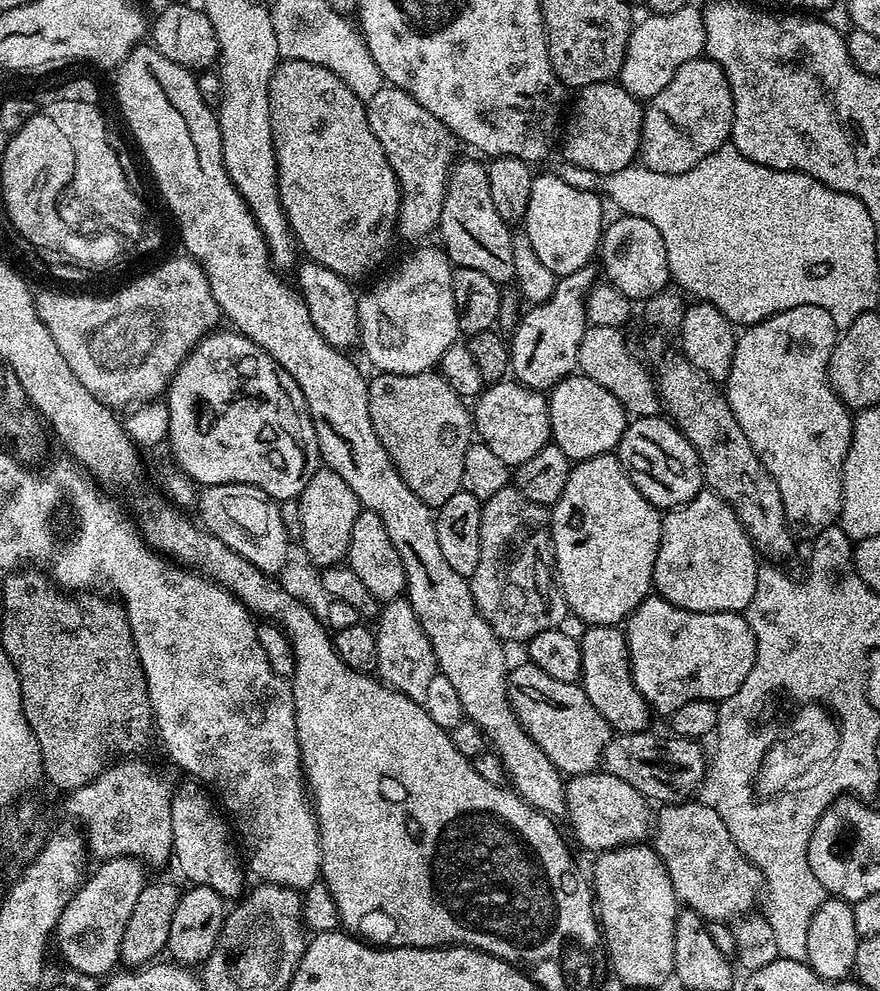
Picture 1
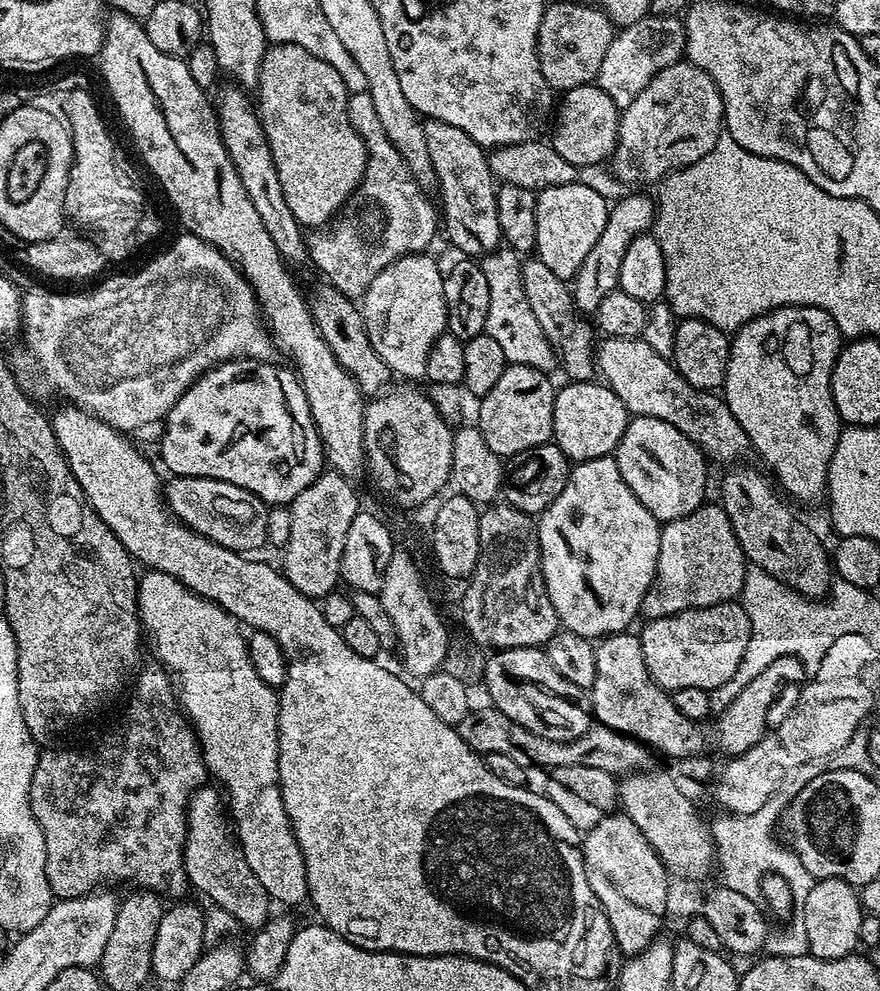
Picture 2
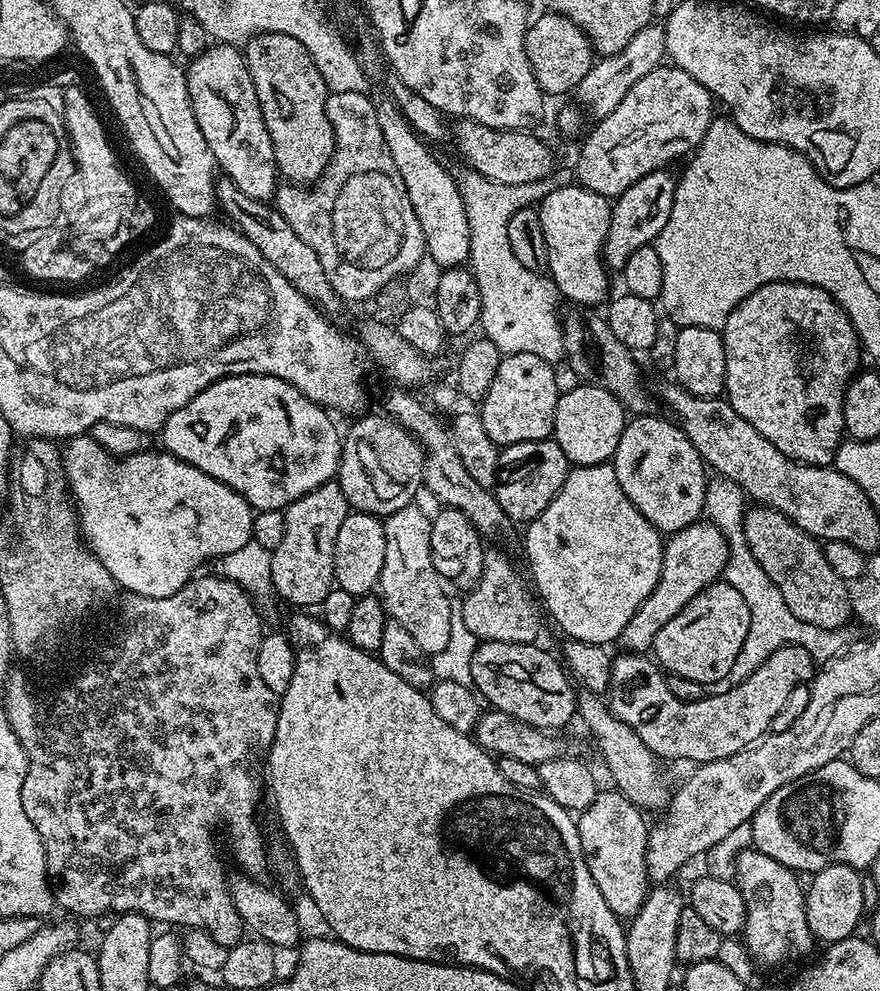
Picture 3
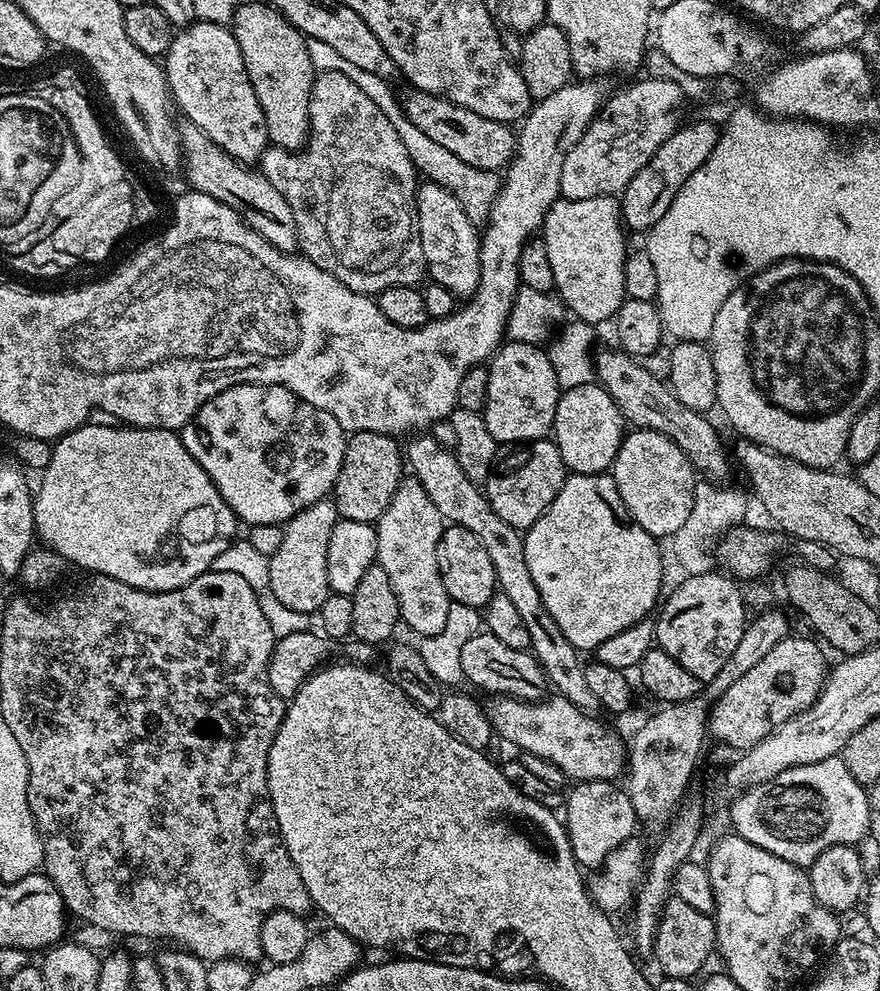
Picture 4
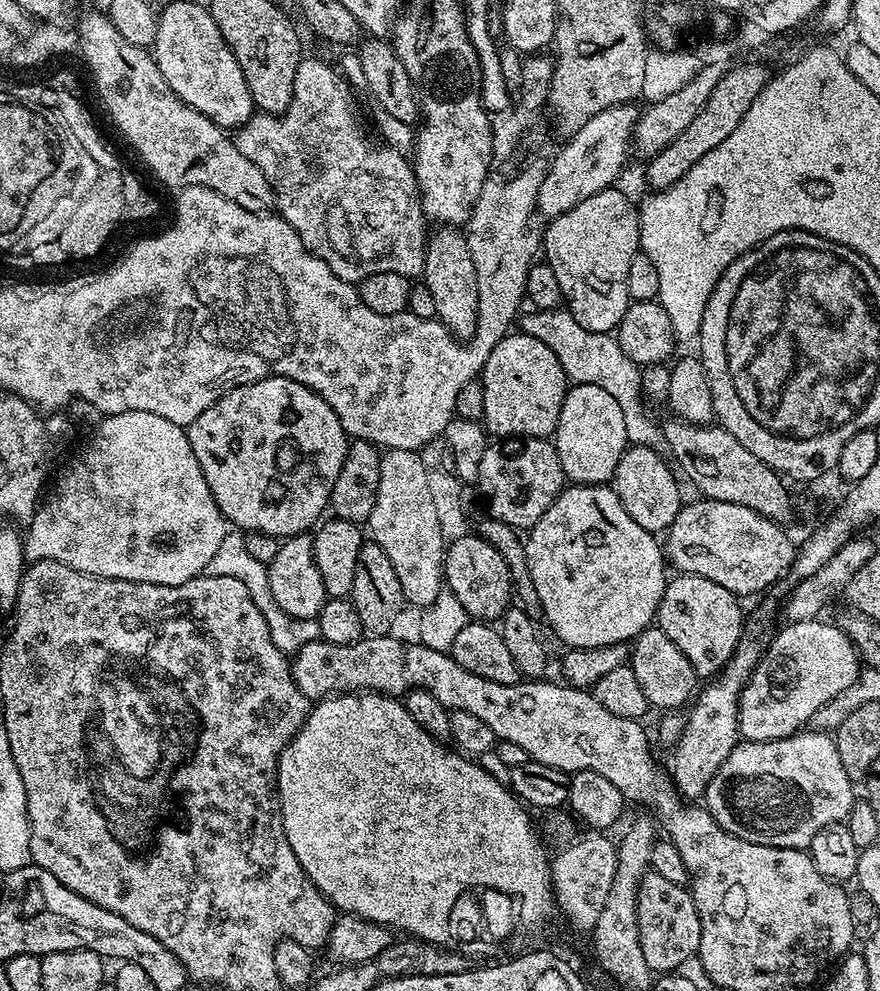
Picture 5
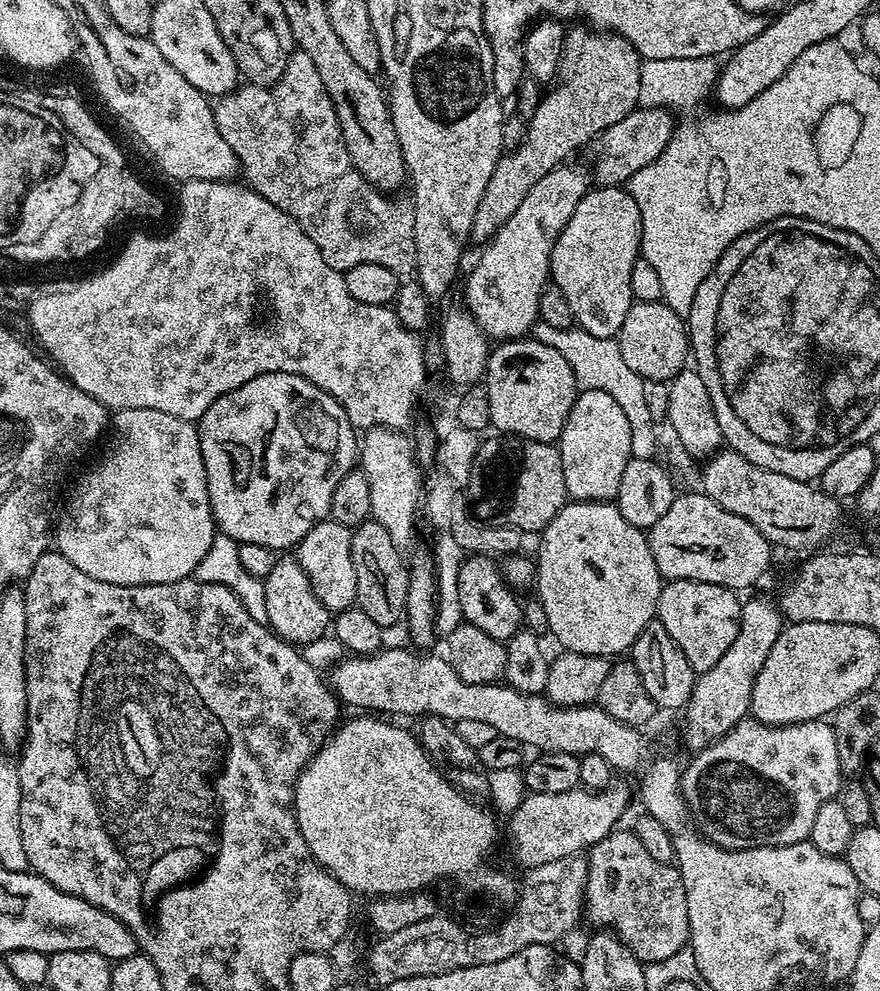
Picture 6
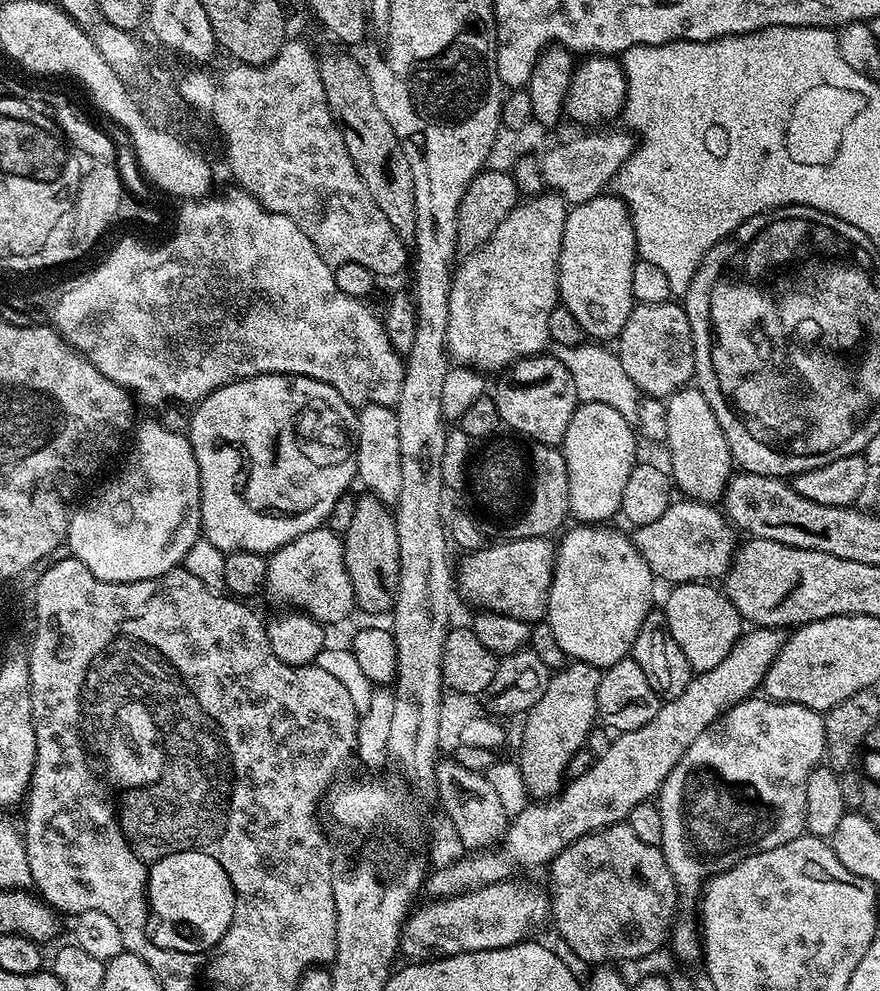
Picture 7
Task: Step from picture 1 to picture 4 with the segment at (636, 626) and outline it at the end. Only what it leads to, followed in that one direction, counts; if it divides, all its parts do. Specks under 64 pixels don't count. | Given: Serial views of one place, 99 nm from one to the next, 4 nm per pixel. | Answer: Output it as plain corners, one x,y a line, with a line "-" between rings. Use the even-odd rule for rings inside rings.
713,570
680,582
677,590
663,601
664,609
662,604
660,617
654,620
655,643
670,654
674,662
682,662
682,666
686,666
686,670
701,682
714,678
714,674
726,666
726,658
734,654
734,646
738,646
746,623
745,593
742,588
740,592
741,585
731,575
721,572

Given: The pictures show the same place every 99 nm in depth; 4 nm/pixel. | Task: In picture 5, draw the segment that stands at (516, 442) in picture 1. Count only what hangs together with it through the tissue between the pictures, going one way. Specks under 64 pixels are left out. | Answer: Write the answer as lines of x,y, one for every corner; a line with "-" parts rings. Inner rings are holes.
521,331
504,336
486,358
482,383
486,398
482,423
493,437
548,438
555,433
570,381
554,351
538,338

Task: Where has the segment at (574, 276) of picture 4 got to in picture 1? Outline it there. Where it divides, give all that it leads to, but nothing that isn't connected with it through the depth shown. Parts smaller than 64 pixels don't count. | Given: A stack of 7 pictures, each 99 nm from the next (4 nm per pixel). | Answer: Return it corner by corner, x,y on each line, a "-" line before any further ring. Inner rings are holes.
558,174
537,175
530,186
530,202
522,221
522,231
530,238
534,254
558,278
569,276
593,263
604,234
606,219
601,197
596,192
578,190

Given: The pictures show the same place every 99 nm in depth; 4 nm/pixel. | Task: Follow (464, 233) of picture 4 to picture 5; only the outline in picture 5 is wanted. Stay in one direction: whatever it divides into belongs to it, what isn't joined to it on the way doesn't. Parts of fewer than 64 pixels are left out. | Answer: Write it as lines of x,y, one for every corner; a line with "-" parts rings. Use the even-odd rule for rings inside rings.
442,226
429,235
425,245
422,282
430,294
435,317
440,319
456,339
470,340
477,328
478,278
463,233
450,226

